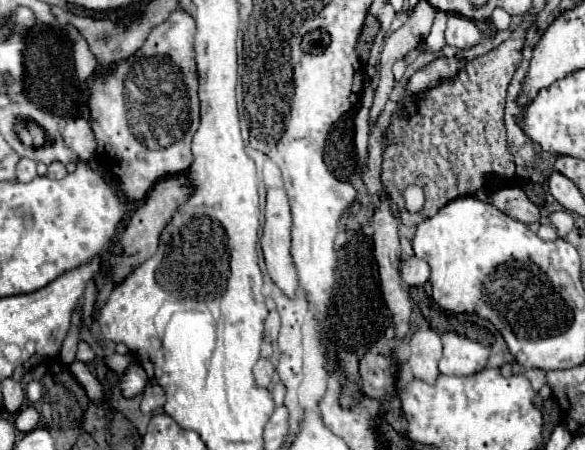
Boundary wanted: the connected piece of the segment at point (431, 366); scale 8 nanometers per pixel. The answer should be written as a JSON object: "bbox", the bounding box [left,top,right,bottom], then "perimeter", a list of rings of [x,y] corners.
{"bbox":[408,327,442,383],"perimeter":[[[430,327],[414,331],[414,335],[410,337],[410,357],[408,357],[408,365],[412,367],[414,377],[426,383],[434,383],[440,375],[438,373],[440,357],[442,357],[440,335]]]}

